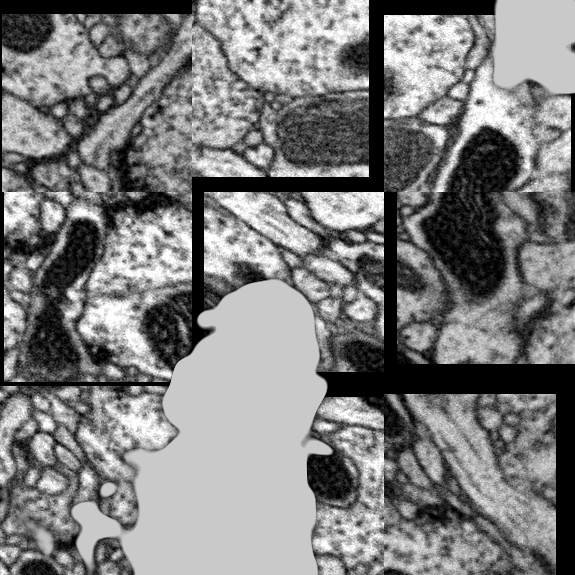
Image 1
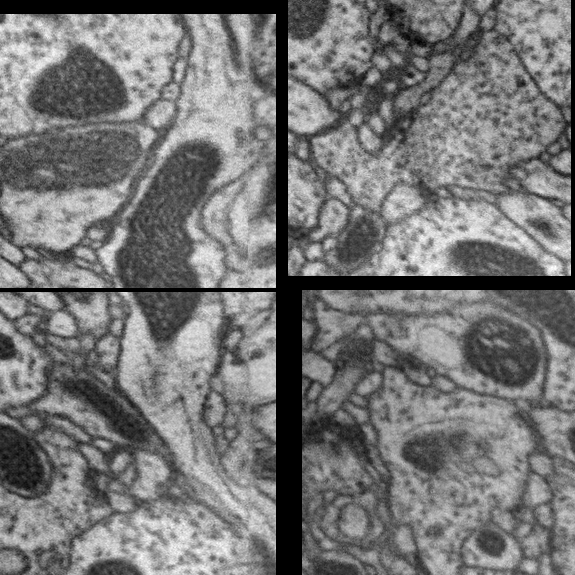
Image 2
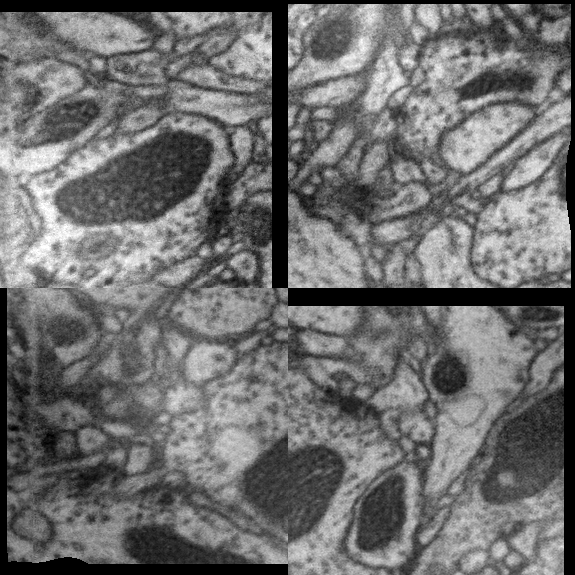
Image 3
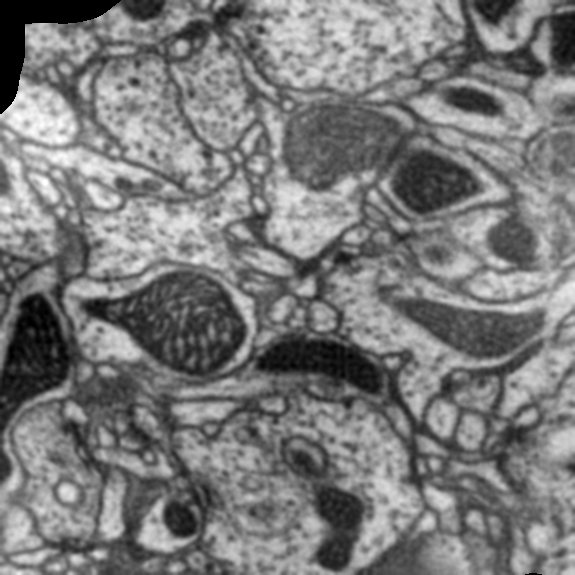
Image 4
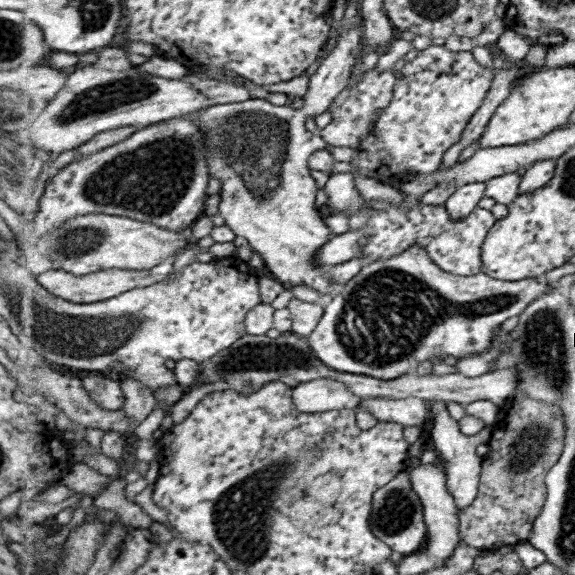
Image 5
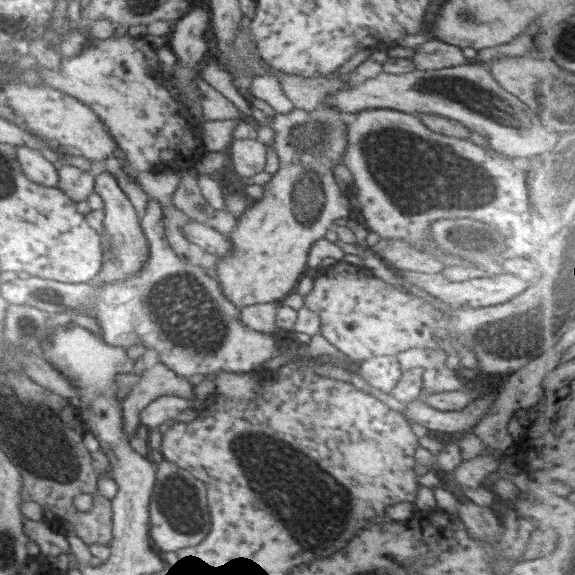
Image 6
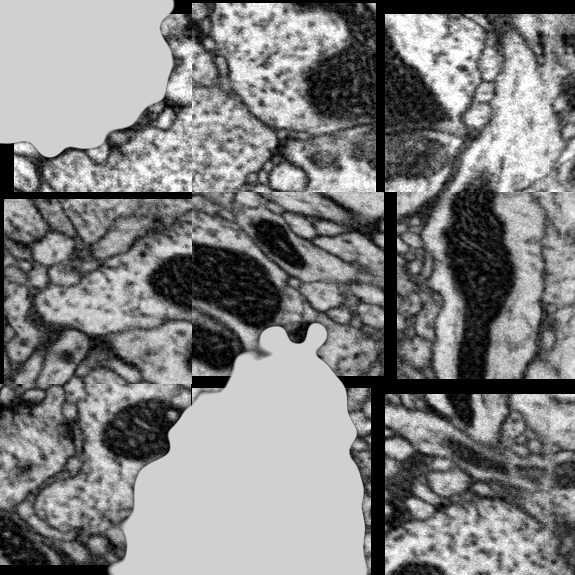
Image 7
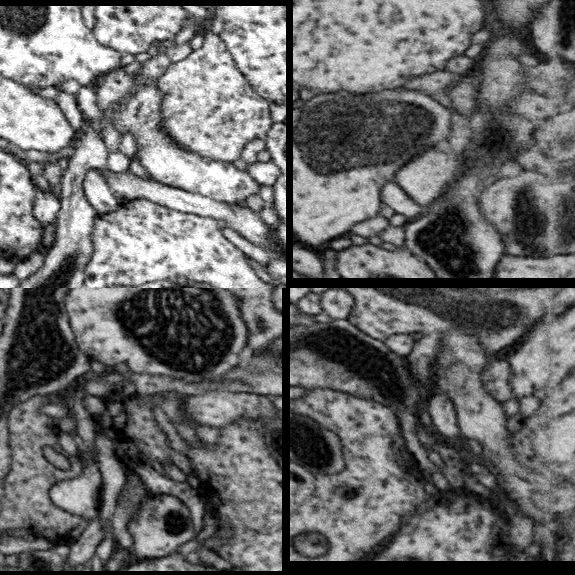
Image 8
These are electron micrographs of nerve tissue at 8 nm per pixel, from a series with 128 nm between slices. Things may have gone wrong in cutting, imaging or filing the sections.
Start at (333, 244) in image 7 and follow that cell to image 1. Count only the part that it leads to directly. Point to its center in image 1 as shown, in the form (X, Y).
(410, 291)

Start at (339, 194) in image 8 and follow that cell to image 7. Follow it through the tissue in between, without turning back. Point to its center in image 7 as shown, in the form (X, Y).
(367, 176)

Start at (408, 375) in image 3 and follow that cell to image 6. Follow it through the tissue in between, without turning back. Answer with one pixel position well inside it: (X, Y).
(159, 381)

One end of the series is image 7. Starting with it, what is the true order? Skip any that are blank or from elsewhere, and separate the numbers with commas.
7, 2, 1, 8, 4, 5, 6, 3

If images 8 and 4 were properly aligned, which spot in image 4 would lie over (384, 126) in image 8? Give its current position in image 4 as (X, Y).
(379, 136)

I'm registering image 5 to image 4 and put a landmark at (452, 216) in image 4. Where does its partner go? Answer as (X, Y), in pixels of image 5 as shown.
(122, 216)

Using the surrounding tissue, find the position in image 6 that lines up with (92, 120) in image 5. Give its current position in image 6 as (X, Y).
(482, 120)

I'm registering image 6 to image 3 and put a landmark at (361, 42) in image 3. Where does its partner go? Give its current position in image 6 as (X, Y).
(209, 39)

